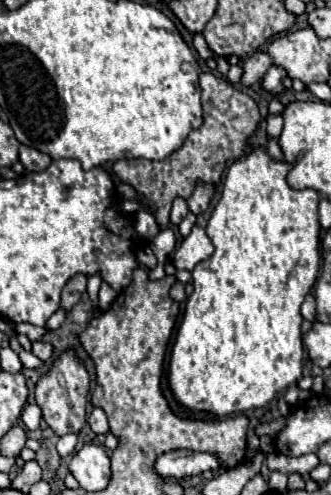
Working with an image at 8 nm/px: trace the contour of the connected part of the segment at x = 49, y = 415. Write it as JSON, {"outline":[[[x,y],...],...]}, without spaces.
{"outline":[[[65,352],[59,356],[57,362],[53,362],[47,376],[43,376],[37,382],[35,388],[35,402],[43,410],[43,420],[49,424],[49,428],[57,436],[65,434],[77,434],[85,426],[85,404],[87,404],[87,392],[89,392],[89,374],[83,368],[81,360],[75,358],[73,352]]]}

